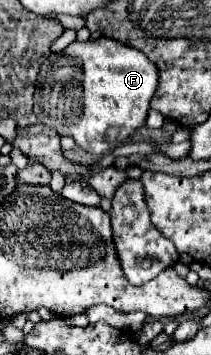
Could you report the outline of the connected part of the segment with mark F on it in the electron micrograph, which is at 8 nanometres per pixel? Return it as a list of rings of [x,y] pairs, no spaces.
[[[105,36],[87,42],[77,40],[69,44],[65,50],[51,54],[43,62],[35,86],[33,112],[39,118],[39,122],[47,124],[49,128],[55,128],[61,136],[73,136],[83,150],[103,156],[113,152],[119,144],[127,142],[127,138],[145,122],[157,82],[157,66],[141,50]]]

